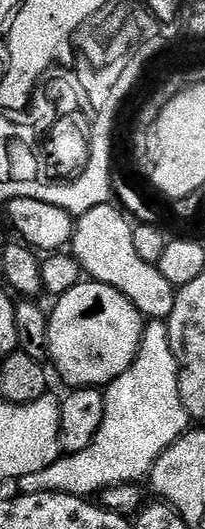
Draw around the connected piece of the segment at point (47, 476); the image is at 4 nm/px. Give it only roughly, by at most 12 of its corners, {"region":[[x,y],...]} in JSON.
{"region":[[152,319],[105,391],[95,443],[17,480],[91,497],[146,480],[188,430],[179,362]]}

